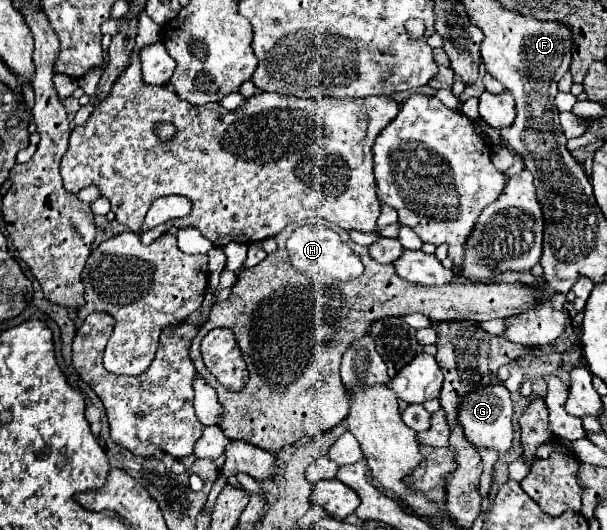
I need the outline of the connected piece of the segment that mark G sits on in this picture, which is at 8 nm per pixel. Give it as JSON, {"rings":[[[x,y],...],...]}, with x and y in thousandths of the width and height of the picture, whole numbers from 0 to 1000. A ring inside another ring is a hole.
{"rings":[[[806,723],[796,730],[786,730],[783,738],[769,742],[756,757],[753,772],[753,794],[763,806],[763,817],[773,836],[783,840],[802,840],[812,843],[822,858],[835,855],[845,832],[845,764],[839,753],[839,738],[825,723]]]}

